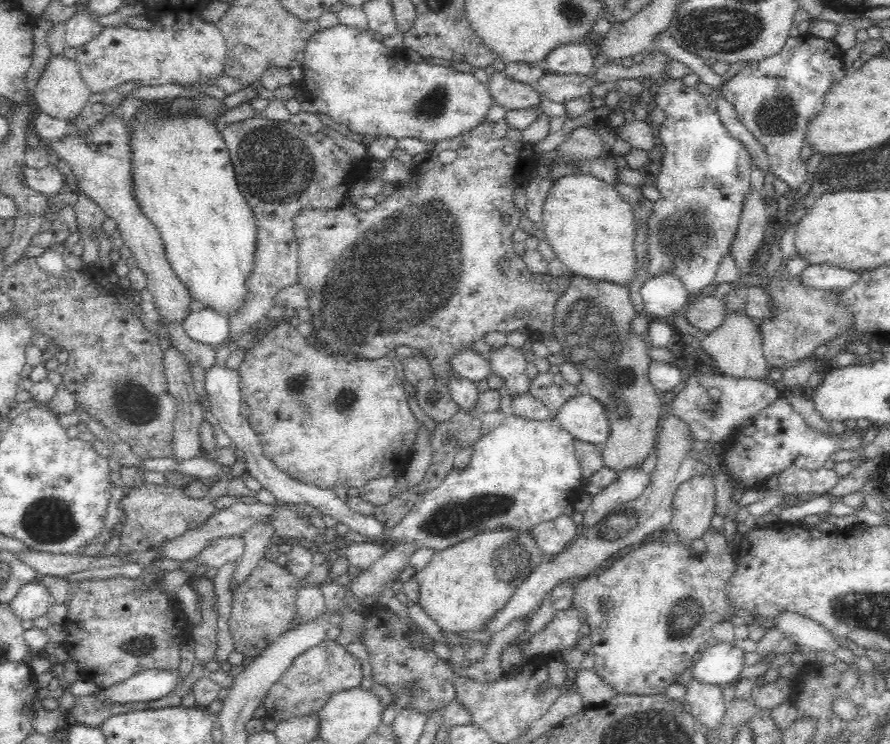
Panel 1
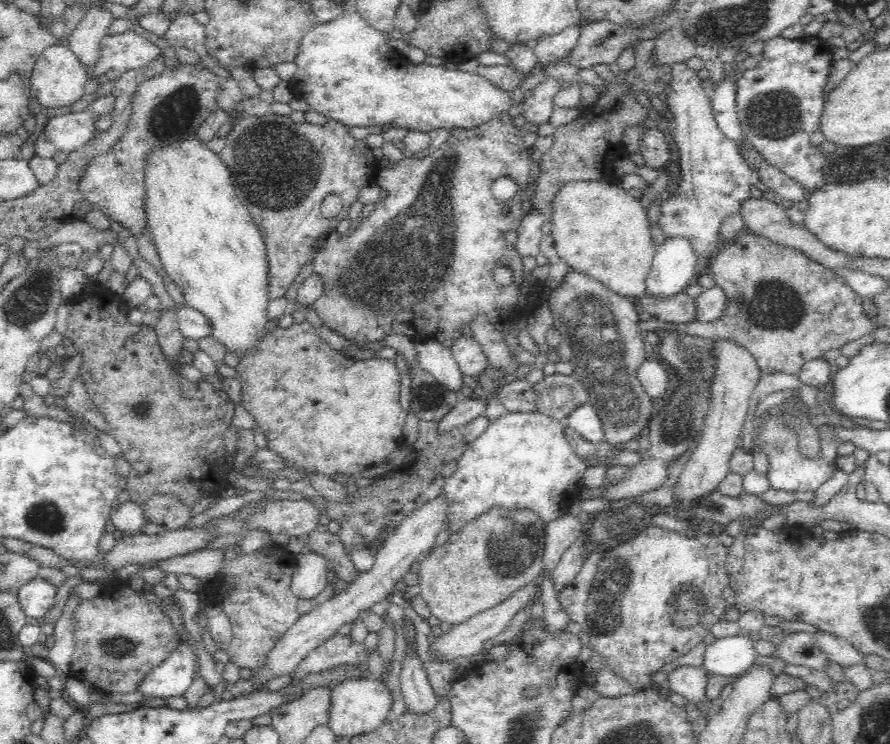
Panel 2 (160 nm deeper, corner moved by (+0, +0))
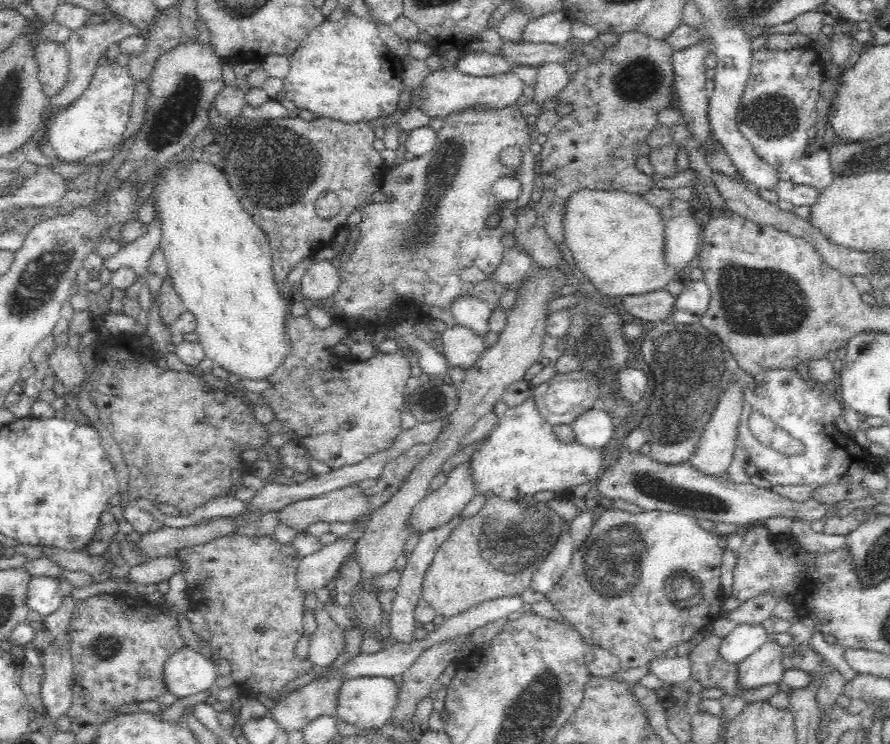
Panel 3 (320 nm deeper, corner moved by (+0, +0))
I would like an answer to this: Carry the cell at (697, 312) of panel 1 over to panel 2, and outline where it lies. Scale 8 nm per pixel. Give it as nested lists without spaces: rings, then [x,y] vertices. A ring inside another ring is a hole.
[[[679,293],[672,297],[656,298],[644,294],[633,299],[639,312],[646,312],[663,323],[679,325],[695,321],[695,299]]]

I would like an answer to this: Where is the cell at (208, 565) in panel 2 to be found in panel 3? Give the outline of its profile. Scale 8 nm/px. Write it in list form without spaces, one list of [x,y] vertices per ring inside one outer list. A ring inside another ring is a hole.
[[[174,555],[152,558],[128,567],[128,582],[136,584],[158,584],[168,581],[174,572],[184,572],[184,564]]]

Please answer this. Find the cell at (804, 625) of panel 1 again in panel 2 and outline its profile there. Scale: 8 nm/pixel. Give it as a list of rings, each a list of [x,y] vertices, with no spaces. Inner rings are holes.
[[[818,631],[814,635],[817,645],[824,652],[827,660],[836,662],[841,667],[865,665],[864,654],[858,652],[848,641],[824,631]]]

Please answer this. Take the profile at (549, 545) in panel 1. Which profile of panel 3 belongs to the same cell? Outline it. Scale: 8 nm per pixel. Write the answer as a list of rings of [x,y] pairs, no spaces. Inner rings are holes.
[[[565,529],[560,532],[553,547],[550,555],[540,563],[538,570],[534,572],[530,580],[529,588],[542,592],[542,594],[546,594],[554,588],[564,571],[569,568],[571,558],[576,553],[571,533]]]

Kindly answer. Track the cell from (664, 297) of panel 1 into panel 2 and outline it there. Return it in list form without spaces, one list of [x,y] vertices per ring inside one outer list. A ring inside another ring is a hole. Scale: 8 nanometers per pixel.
[[[664,238],[664,242],[655,250],[652,270],[646,278],[646,294],[661,298],[682,293],[696,279],[698,259],[687,238]]]

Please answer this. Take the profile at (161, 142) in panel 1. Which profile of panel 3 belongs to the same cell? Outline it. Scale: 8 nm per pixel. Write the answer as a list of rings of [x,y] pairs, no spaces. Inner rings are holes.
[[[188,157],[187,159],[183,160],[182,162],[178,163],[176,159],[174,159],[173,162],[176,162],[176,165],[170,166],[170,169],[168,169],[163,176],[161,176],[157,182],[156,186],[154,186],[153,193],[156,195],[156,205],[155,205],[155,212],[157,212],[157,216],[159,216],[160,219],[160,235],[161,239],[159,242],[159,246],[163,250],[165,254],[165,260],[167,262],[168,266],[168,273],[170,274],[170,277],[172,278],[172,283],[174,284],[174,289],[176,289],[177,294],[179,295],[179,298],[182,300],[183,307],[189,311],[196,320],[196,329],[195,333],[198,335],[197,343],[199,343],[202,346],[202,349],[205,353],[205,359],[211,360],[214,363],[216,363],[218,366],[221,366],[224,368],[230,375],[237,376],[238,380],[268,380],[270,375],[274,374],[274,371],[281,366],[281,364],[288,358],[288,354],[290,354],[290,339],[288,339],[288,335],[286,335],[286,320],[288,320],[288,316],[291,315],[290,311],[290,298],[285,298],[283,296],[280,289],[278,289],[278,285],[276,285],[276,280],[274,279],[274,270],[273,270],[273,256],[271,251],[271,246],[269,243],[269,240],[267,239],[266,233],[254,222],[254,219],[250,217],[250,215],[246,212],[246,209],[242,207],[242,203],[240,203],[240,200],[238,200],[237,194],[234,192],[234,189],[230,187],[228,184],[228,179],[226,179],[226,175],[224,175],[224,172],[220,168],[218,168],[216,165],[212,163],[206,163],[205,158],[201,159],[200,161],[193,160],[192,157]]]

